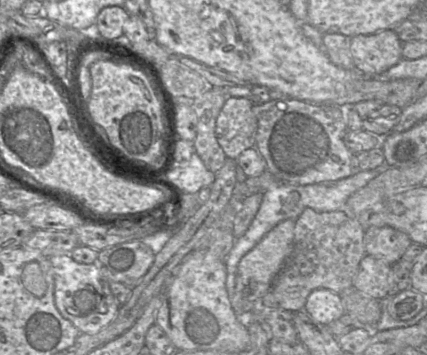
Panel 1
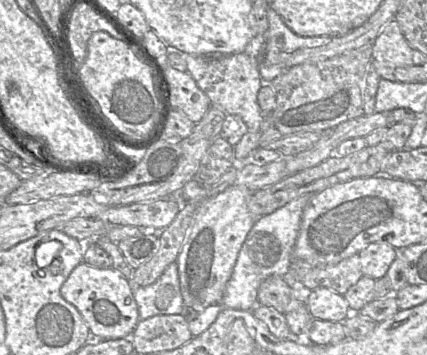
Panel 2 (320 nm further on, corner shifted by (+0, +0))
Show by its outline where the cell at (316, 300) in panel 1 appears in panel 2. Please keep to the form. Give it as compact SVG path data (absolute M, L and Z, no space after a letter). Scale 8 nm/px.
M325 287L306 292L305 304L313 319L343 322L352 313L344 295Z

